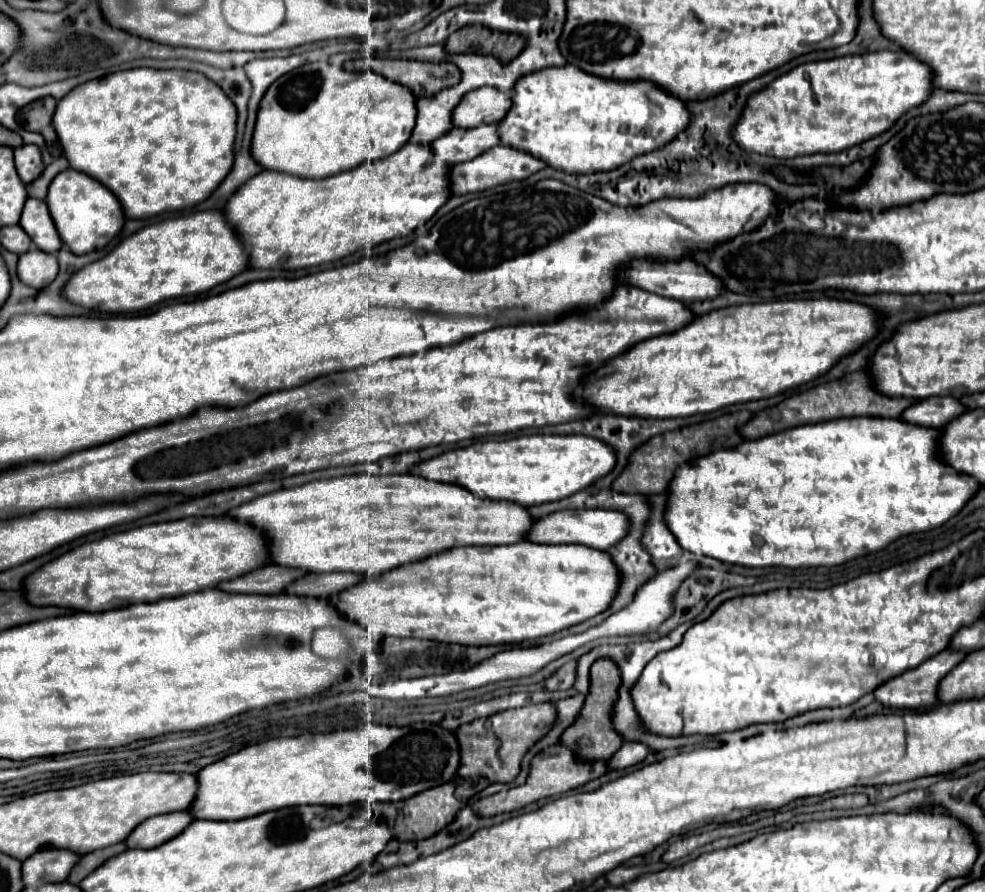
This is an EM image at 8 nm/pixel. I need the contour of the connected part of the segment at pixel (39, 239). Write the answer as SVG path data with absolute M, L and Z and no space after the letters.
M36 198L26 200L20 226L26 230L26 234L40 250L58 252L62 248L62 240L56 232L56 226L50 218L48 206L44 200L36 200Z

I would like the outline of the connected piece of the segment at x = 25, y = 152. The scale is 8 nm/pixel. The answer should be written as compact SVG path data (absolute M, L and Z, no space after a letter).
M24 144L24 146L16 148L14 150L14 160L16 160L18 176L26 184L30 184L32 180L36 180L42 174L42 170L44 170L44 162L42 162L42 156L40 156L38 146Z

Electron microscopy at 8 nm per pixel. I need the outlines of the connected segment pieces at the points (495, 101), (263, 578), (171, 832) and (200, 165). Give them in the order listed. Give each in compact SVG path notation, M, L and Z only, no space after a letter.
M478 88L468 92L454 110L452 122L458 128L476 128L482 124L498 124L512 106L512 92L498 88Z
M266 564L266 566L262 566L262 570L254 570L254 574L244 574L242 578L234 578L234 582L222 582L222 586L216 586L218 590L226 590L226 592L252 592L252 594L276 594L276 592L284 592L286 590L286 586L290 584L290 582L294 582L296 578L300 578L302 574L306 574L306 572L302 572L302 570L290 570L290 568L280 568L280 566L274 566L274 564Z
M188 810L152 816L152 818L144 820L142 826L138 826L126 838L126 844L128 844L128 848L154 848L154 846L178 836L192 820L194 818Z
M134 68L134 70L126 70L126 72L114 72L108 74L104 78L98 80L90 80L86 84L76 86L74 90L70 90L70 94L66 94L66 98L62 98L56 106L56 114L54 114L54 130L60 138L60 144L64 148L64 156L68 158L70 166L74 170L80 170L92 178L96 178L98 182L102 182L106 188L110 188L116 198L122 202L122 208L126 212L128 218L150 218L154 214L166 212L166 210L182 210L188 206L194 206L196 202L206 200L222 182L222 178L226 178L226 174L232 170L232 162L234 162L234 138L236 138L236 110L234 104L230 102L230 98L226 98L226 94L222 94L222 88L214 82L210 82L204 74L200 72L188 72L188 70L154 70L154 68Z

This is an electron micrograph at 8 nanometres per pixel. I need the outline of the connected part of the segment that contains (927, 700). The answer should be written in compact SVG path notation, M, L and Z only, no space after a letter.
M944 650L942 654L936 654L934 658L928 658L926 662L922 662L920 666L906 670L894 678L890 678L888 682L884 682L882 686L878 686L874 690L874 696L878 702L882 702L884 706L892 706L892 708L910 708L910 710L918 710L922 706L934 706L938 702L938 684L940 680L954 668L958 666L958 662L962 662L962 658L966 658L966 654L958 654L956 650Z

